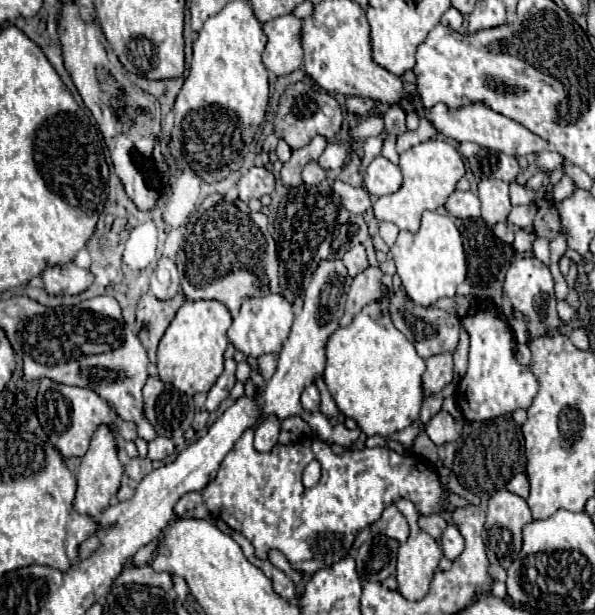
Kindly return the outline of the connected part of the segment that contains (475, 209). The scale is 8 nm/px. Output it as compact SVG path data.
M454 191L448 197L448 201L446 201L444 207L454 217L460 217L460 219L466 219L466 217L478 219L482 203L480 203L480 197L476 193L472 193L472 191L464 191L464 193L462 191Z

